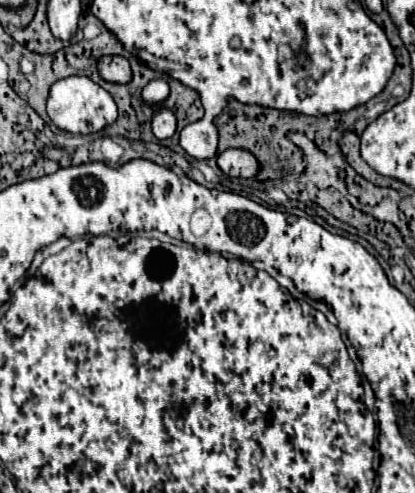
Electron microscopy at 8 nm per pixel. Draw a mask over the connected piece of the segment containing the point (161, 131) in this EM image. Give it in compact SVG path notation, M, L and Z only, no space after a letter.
M167 107L155 109L155 113L151 117L151 129L157 139L173 137L177 131L177 115Z

